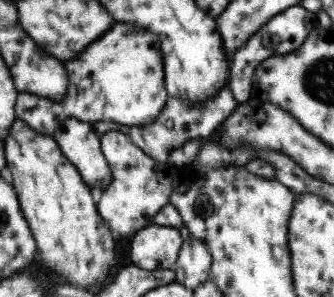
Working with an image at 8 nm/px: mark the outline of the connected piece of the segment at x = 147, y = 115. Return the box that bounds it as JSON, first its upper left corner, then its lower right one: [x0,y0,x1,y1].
[16,24,169,135]

